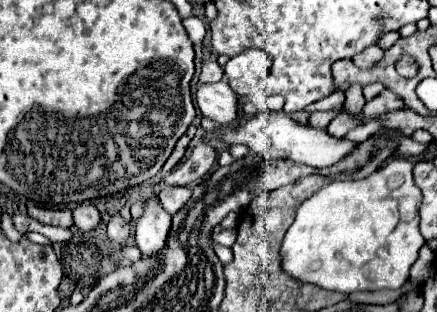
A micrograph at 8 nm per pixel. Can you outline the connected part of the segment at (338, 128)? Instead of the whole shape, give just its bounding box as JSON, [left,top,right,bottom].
[328,112,362,136]

